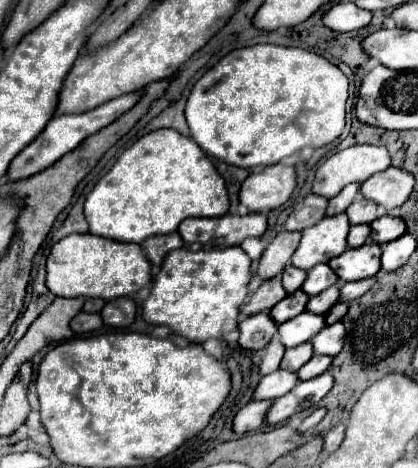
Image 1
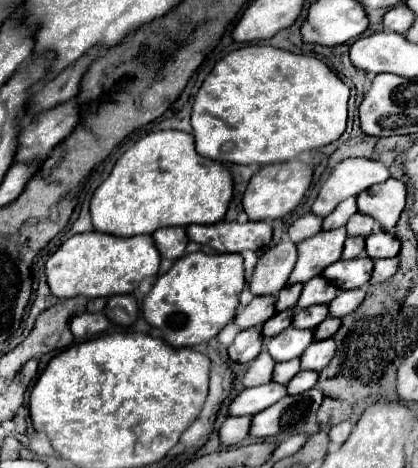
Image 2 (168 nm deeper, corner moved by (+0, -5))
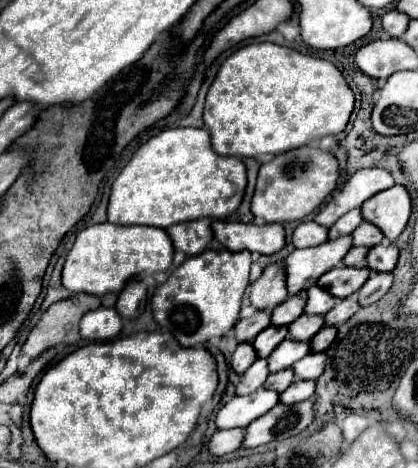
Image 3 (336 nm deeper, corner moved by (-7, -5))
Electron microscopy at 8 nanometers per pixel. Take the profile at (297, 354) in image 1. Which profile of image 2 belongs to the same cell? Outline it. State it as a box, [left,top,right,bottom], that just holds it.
[271,358,301,386]

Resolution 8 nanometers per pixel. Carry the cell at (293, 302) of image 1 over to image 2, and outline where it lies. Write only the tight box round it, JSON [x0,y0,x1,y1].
[261,310,293,338]

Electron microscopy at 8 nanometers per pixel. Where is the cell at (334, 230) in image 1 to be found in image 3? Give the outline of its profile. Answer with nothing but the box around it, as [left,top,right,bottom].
[286,236,352,296]

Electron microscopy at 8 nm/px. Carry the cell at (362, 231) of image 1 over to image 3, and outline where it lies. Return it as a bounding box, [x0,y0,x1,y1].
[344,246,368,266]

